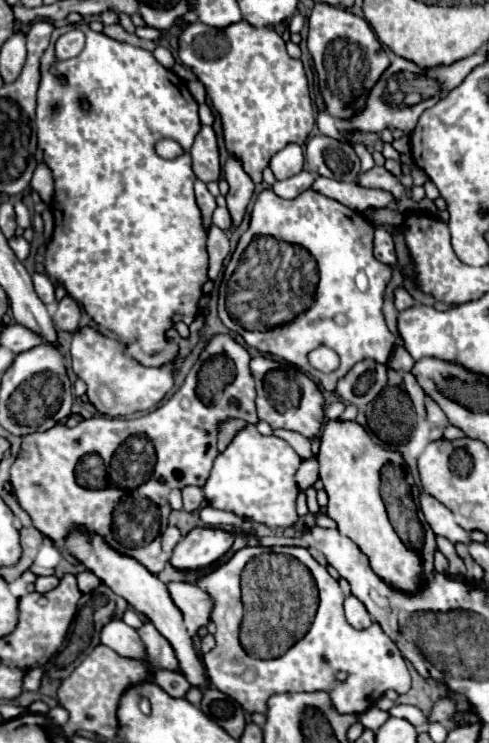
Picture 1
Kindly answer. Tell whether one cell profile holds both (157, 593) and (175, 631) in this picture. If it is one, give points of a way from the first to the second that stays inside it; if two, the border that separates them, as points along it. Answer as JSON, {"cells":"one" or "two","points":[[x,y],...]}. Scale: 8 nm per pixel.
{"cells":"one","points":[[162,611]]}

